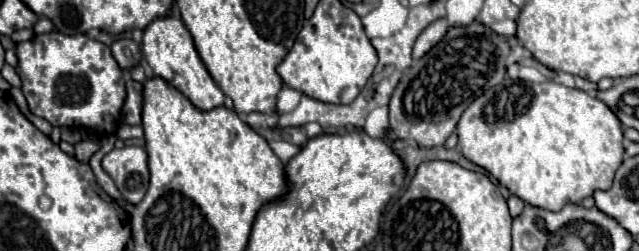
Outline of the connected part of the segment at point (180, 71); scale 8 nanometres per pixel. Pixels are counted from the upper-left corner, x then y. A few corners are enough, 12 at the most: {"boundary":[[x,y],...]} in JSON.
{"boundary":[[165,16],[145,28],[153,74],[197,110],[223,106],[191,32]]}

